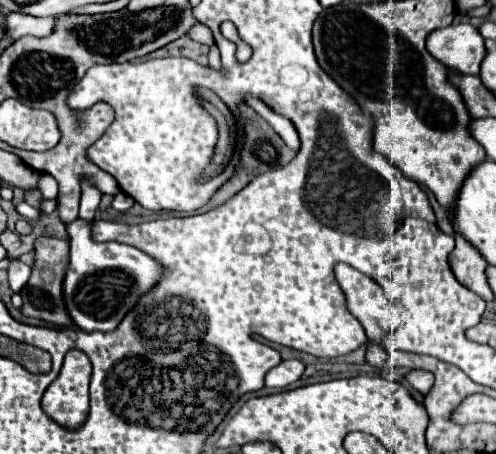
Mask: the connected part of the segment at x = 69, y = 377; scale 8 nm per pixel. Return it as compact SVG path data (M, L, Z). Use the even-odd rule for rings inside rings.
M71 349L65 355L59 377L47 387L47 391L43 395L45 413L63 427L69 427L69 429L79 427L87 419L87 411L89 411L89 377L91 377L89 357L79 349Z

